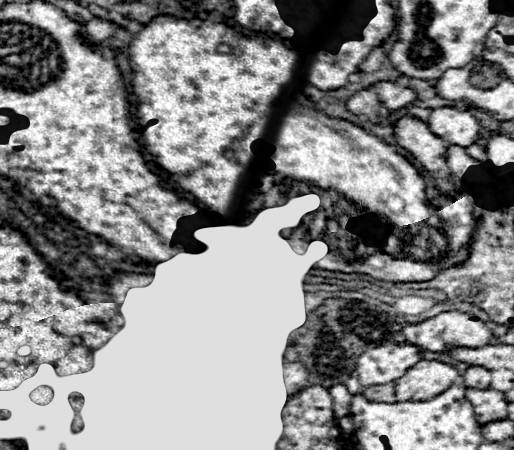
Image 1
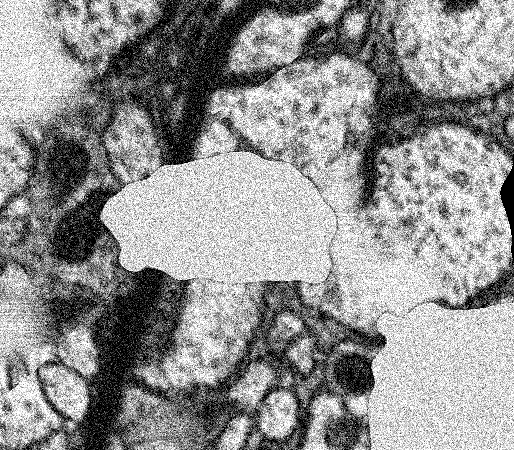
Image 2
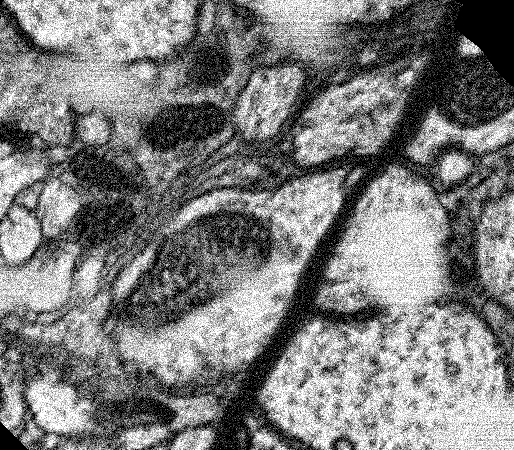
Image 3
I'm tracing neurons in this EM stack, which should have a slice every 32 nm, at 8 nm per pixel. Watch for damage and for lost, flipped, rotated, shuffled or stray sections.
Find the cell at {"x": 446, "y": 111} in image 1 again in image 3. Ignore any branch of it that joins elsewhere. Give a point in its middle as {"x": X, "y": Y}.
{"x": 196, "y": 449}

